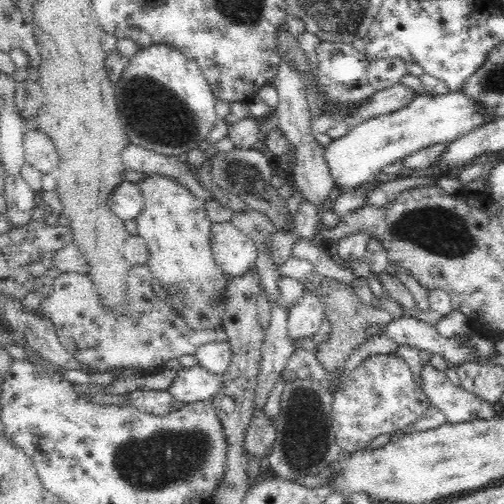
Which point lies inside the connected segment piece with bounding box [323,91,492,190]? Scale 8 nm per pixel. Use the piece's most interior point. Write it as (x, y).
(356, 158)

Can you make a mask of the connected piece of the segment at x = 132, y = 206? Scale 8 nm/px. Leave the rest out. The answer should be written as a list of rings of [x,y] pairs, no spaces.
[[[122,181],[107,200],[109,209],[120,220],[132,220],[143,207],[143,196],[137,183]]]

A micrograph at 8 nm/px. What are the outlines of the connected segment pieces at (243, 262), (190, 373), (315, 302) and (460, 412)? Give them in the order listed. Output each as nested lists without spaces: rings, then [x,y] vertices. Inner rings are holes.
[[[213,223],[211,249],[218,269],[230,278],[244,276],[256,267],[258,245],[232,223]]]
[[[198,365],[180,367],[167,391],[172,394],[174,401],[195,403],[212,399],[222,384],[222,375],[212,374]]]
[[[305,290],[299,301],[290,306],[287,318],[289,341],[312,338],[325,318],[325,304],[321,301],[321,292]]]
[[[429,362],[422,365],[420,376],[424,392],[432,406],[442,410],[448,423],[490,420],[501,413],[499,406],[455,386],[444,371],[434,368]]]

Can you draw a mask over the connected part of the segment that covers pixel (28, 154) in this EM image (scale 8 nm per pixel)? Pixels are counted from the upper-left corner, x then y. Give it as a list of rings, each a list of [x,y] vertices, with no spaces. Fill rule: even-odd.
[[[38,129],[26,130],[23,147],[28,167],[35,168],[42,175],[56,173],[60,164],[60,155],[48,135]]]

